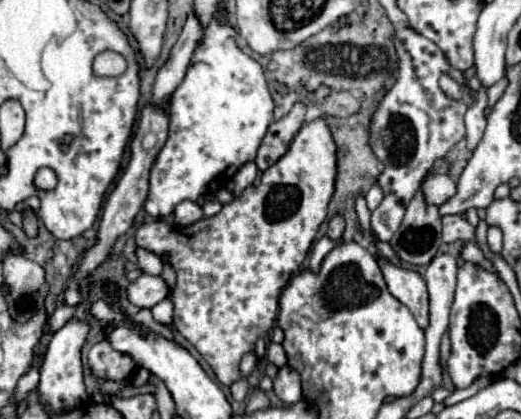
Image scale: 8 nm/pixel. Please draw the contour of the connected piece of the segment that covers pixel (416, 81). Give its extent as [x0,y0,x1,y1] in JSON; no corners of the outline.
[369,28,475,242]

